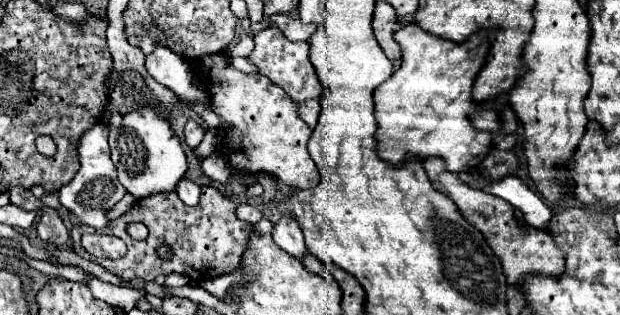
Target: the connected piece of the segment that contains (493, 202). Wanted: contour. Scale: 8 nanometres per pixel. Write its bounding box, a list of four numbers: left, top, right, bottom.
[424,157,564,285]

